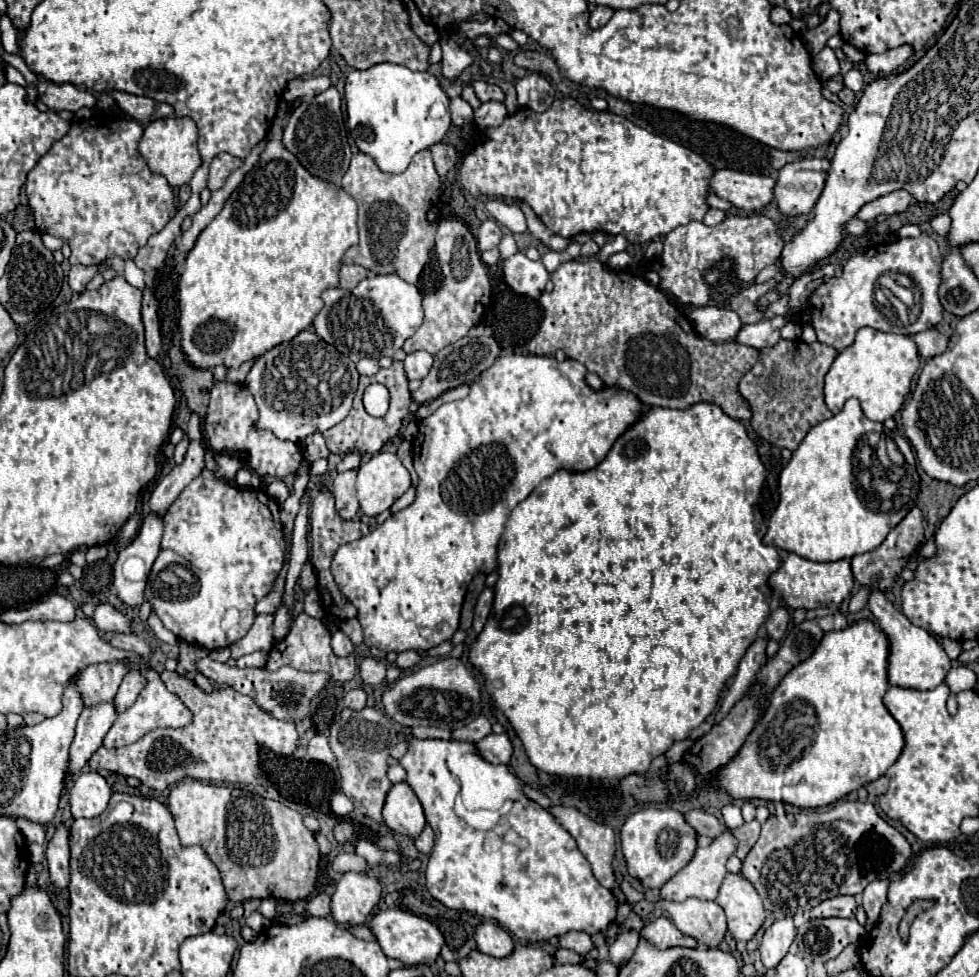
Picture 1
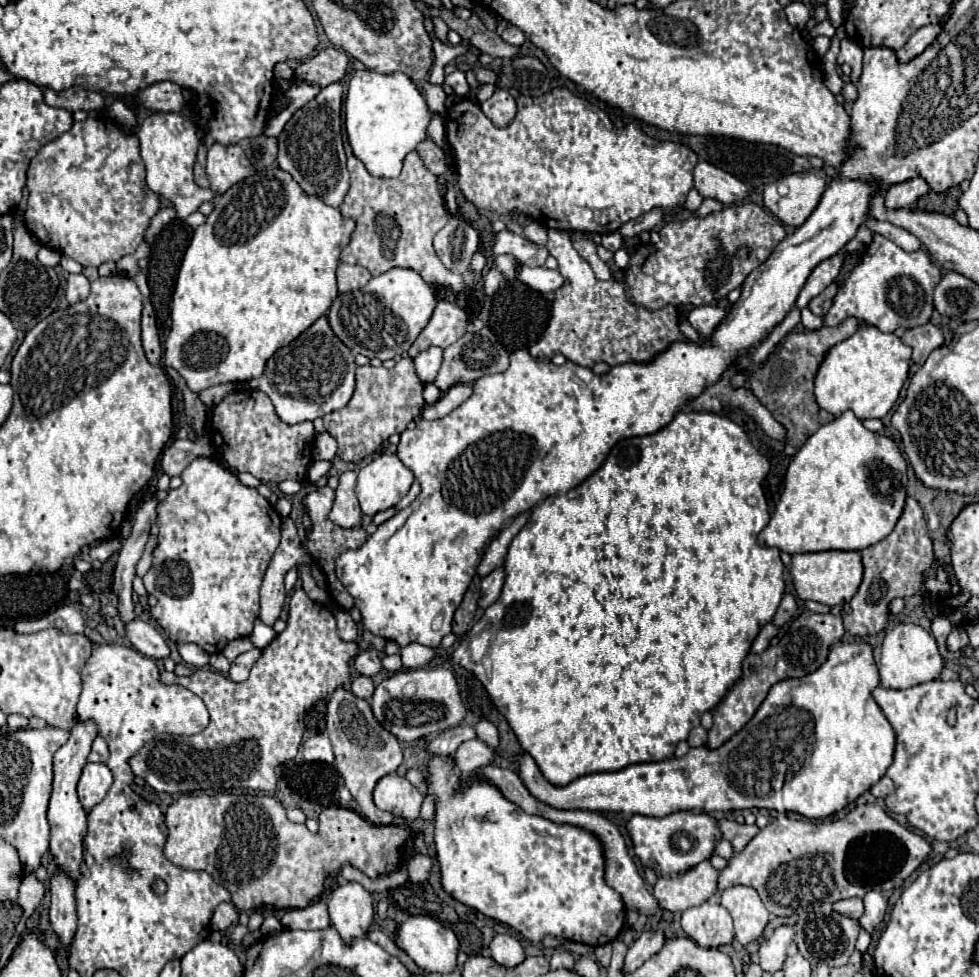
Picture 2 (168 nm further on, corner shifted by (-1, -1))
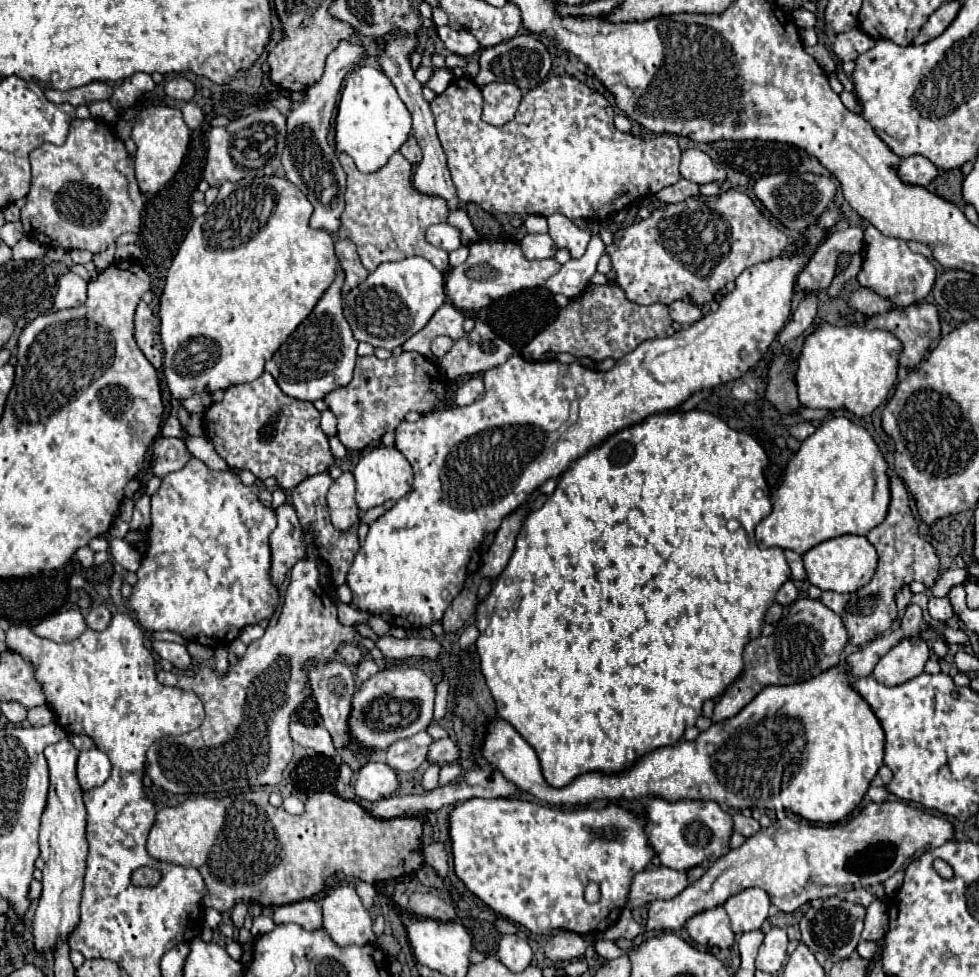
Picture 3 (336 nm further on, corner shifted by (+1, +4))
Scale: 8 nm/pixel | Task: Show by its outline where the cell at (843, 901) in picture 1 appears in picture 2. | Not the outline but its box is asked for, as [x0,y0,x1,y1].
[833,898,863,920]

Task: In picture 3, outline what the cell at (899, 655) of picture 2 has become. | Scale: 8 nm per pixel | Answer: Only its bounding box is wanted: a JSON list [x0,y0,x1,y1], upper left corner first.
[873,637,929,687]

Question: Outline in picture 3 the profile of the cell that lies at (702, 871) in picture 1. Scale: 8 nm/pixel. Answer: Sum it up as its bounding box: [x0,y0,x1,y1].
[627,867,689,911]

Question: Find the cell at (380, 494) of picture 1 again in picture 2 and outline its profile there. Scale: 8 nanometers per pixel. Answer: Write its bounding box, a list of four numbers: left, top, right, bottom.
[355,452,413,516]

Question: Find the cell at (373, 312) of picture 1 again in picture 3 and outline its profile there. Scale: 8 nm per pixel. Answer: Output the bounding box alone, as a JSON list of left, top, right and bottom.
[345,257,445,351]

